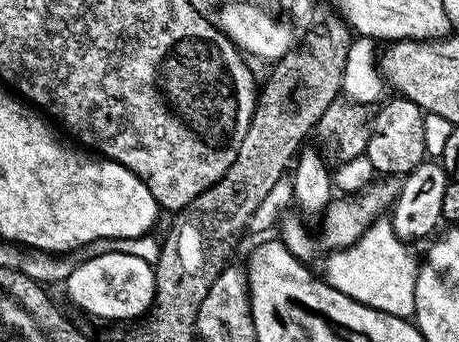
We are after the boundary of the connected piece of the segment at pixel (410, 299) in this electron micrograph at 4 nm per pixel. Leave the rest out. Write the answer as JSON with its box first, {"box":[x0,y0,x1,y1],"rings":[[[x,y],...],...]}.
{"box":[324,216,420,319],"rings":[[[384,216],[378,217],[353,246],[331,253],[324,278],[334,289],[362,305],[409,319],[415,310],[416,278],[420,270],[419,257],[416,258],[409,248],[395,234],[391,221]]]}

